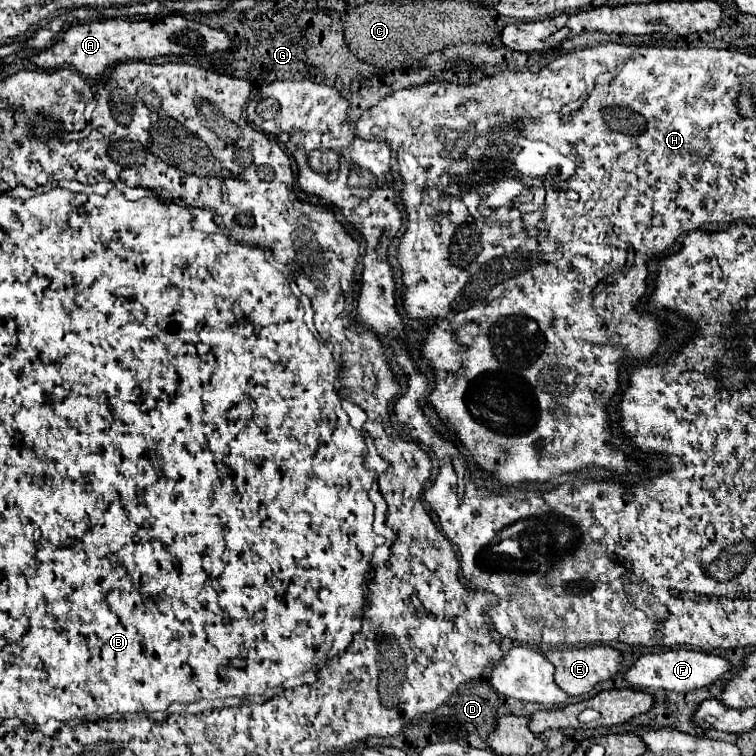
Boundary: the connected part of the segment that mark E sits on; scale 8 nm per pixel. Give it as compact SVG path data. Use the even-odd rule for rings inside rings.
M594 645L594 647L572 647L572 649L560 647L554 651L548 651L546 659L556 667L554 681L562 691L566 691L568 695L584 695L584 693L590 693L594 685L598 685L600 681L606 681L618 673L622 655L612 647Z

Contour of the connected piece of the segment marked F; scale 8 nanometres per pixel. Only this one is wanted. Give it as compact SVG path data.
M672 649L668 653L652 653L642 655L628 667L624 673L624 681L632 687L648 687L648 689L668 689L668 691L694 691L702 689L716 679L720 679L730 669L730 663L718 655L702 653L694 649Z

